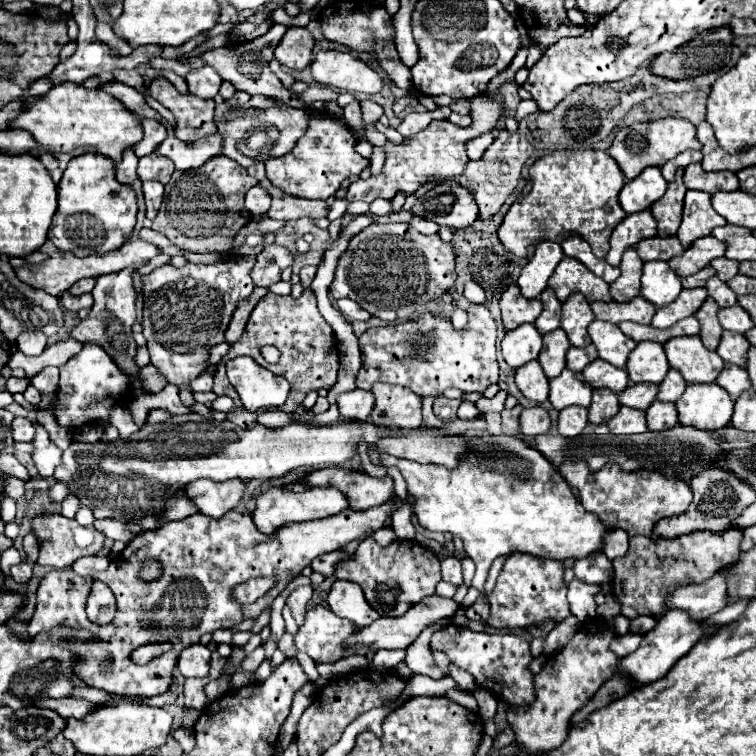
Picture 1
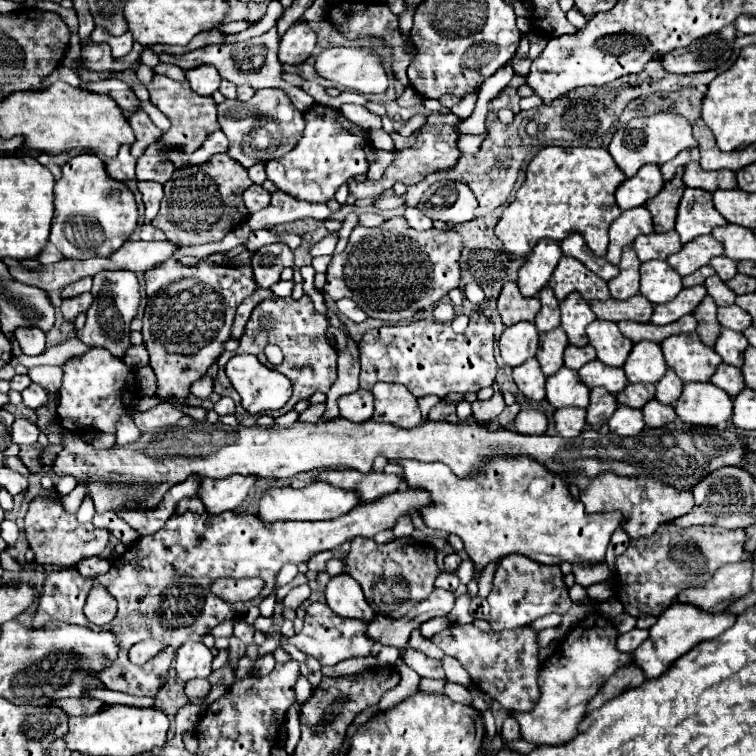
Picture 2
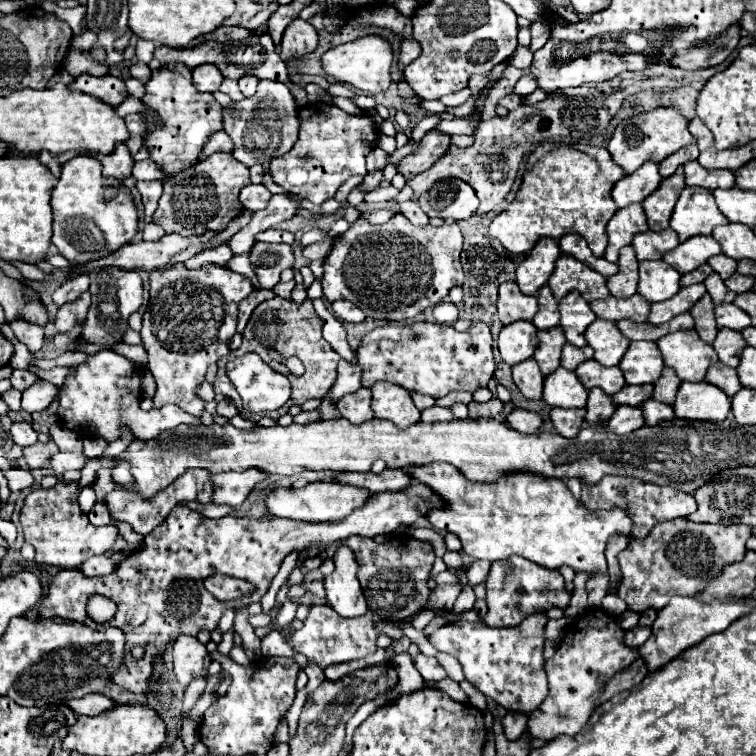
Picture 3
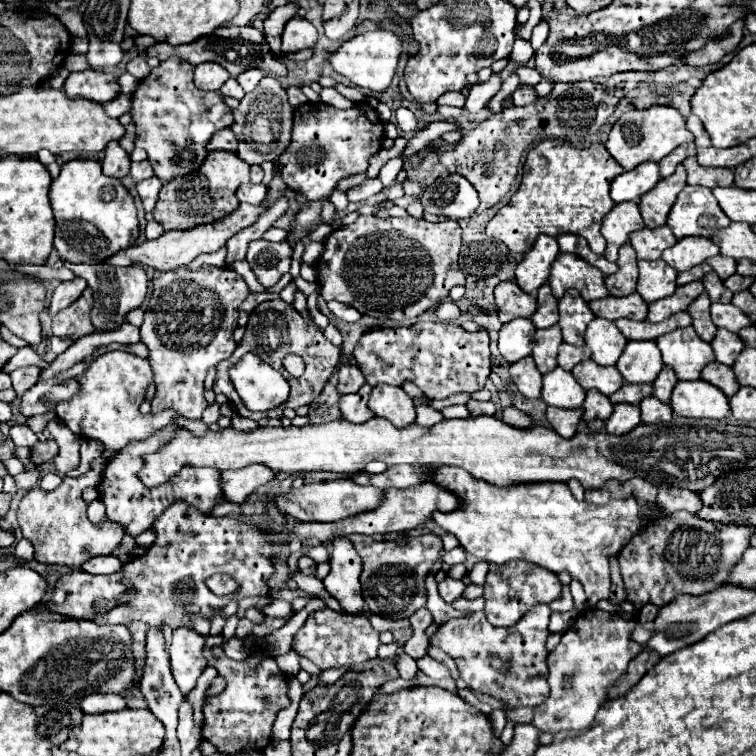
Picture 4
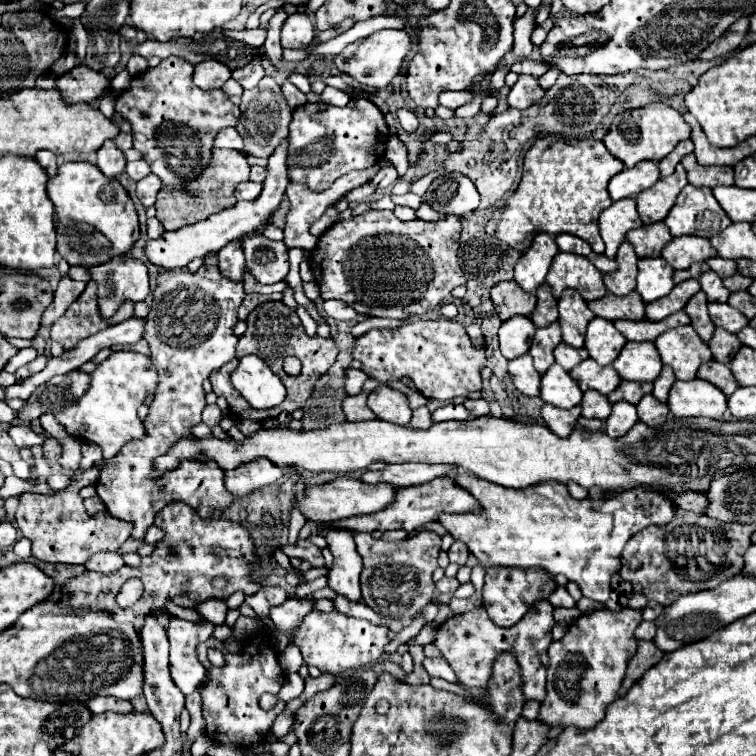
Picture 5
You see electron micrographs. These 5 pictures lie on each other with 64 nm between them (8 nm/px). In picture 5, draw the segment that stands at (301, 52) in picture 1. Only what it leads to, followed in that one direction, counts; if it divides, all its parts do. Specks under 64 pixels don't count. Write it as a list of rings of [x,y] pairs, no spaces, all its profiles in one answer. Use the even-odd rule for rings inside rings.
[[[306,12],[290,14],[282,26],[282,48],[308,48],[314,38],[314,26]]]

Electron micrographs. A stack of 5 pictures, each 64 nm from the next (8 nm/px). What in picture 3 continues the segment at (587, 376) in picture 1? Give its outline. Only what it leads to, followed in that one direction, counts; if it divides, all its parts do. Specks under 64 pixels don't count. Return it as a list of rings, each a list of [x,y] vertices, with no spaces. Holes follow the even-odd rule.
[[[586,360],[576,368],[576,376],[578,380],[584,384],[584,388],[602,388],[606,394],[616,394],[618,390],[624,388],[626,380],[620,372],[618,366],[606,368],[602,364],[598,364],[596,360]]]

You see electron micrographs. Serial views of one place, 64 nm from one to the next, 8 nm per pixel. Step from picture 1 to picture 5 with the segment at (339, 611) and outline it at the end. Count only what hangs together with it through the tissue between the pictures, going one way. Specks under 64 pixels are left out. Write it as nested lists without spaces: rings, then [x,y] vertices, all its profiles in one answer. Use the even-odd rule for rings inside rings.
[[[328,528],[326,542],[334,556],[332,570],[328,572],[328,584],[338,594],[358,602],[360,600],[360,572],[362,560],[356,552],[354,534],[344,528]]]

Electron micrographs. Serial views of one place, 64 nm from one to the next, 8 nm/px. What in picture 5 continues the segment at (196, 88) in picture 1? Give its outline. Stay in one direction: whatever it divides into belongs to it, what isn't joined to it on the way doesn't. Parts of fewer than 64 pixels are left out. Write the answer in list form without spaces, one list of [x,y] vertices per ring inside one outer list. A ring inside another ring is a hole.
[[[206,60],[200,62],[194,70],[194,84],[202,90],[216,90],[222,88],[222,84],[232,76],[232,70],[224,66],[218,60]]]

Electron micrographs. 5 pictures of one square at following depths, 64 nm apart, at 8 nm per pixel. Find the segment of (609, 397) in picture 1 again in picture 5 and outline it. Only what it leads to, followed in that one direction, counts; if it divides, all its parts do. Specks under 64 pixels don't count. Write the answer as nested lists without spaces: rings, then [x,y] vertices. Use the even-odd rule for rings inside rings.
[[[588,390],[584,392],[584,398],[580,402],[582,406],[582,416],[584,418],[600,418],[600,420],[606,420],[610,416],[610,402],[604,394],[596,392],[596,390]]]

